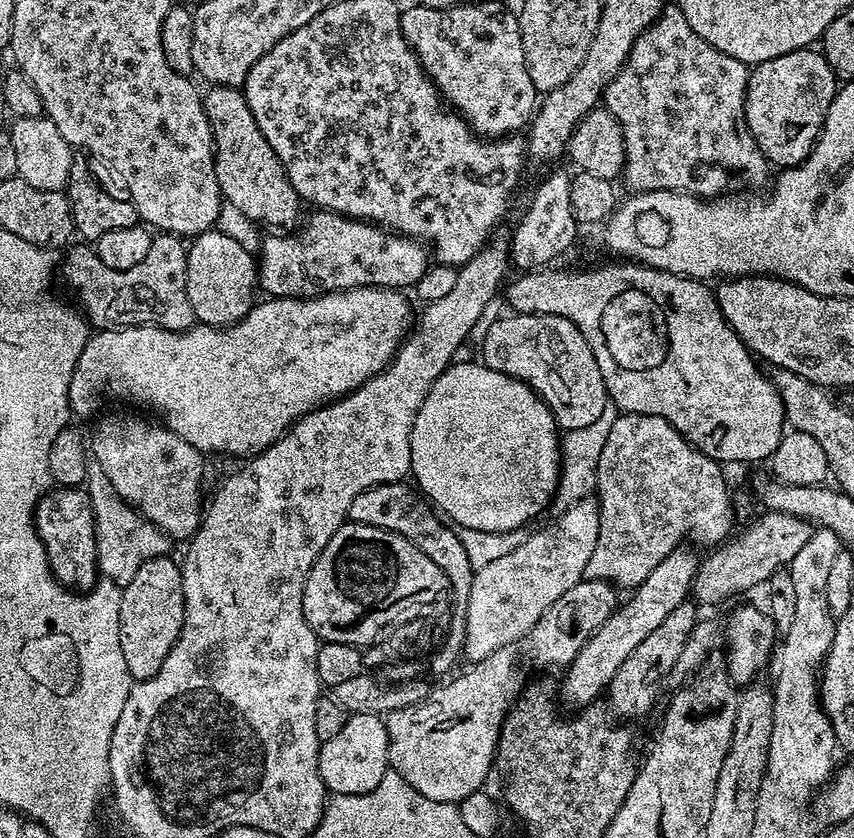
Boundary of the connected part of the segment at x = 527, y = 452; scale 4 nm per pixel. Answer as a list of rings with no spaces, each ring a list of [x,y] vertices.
[[[453,362],[449,364],[448,369],[434,382],[434,386],[430,386],[430,394],[426,394],[426,402],[422,402],[422,406],[417,410],[412,427],[412,437],[410,438],[411,475],[416,476],[415,483],[418,485],[419,491],[453,525],[473,527],[476,530],[484,531],[514,532],[523,529],[525,527],[523,524],[530,523],[557,495],[562,471],[562,436],[558,431],[556,417],[552,415],[551,408],[531,384],[524,383],[517,376],[507,376],[498,370],[490,370],[482,362],[475,363]]]

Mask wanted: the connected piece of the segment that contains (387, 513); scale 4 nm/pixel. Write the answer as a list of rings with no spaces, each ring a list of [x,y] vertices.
[[[411,483],[409,484],[379,484],[362,490],[362,494],[358,494],[358,498],[354,498],[354,503],[350,506],[348,520],[354,524],[369,524],[402,534],[407,540],[414,542],[414,546],[418,546],[422,554],[430,558],[430,562],[434,562],[444,571],[449,584],[470,585],[473,568],[467,558],[466,546],[459,542],[453,525],[441,519],[434,511],[433,505]]]

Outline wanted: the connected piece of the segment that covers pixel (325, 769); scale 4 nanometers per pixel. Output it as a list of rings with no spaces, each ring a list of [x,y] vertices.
[[[351,713],[342,731],[321,743],[318,770],[325,789],[333,795],[364,794],[374,790],[390,770],[385,717],[380,714]]]

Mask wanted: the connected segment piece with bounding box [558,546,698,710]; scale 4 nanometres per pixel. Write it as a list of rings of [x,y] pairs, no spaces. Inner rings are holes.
[[[688,546],[675,548],[672,553],[654,566],[650,574],[636,585],[632,596],[628,601],[621,603],[612,616],[604,625],[584,643],[582,650],[567,665],[564,681],[558,688],[558,696],[561,701],[573,704],[573,709],[584,710],[596,699],[605,695],[608,684],[618,674],[618,666],[630,658],[634,646],[641,644],[649,634],[670,615],[674,606],[685,603],[689,599],[692,583],[696,577],[696,566],[698,556],[691,552],[693,549]]]

